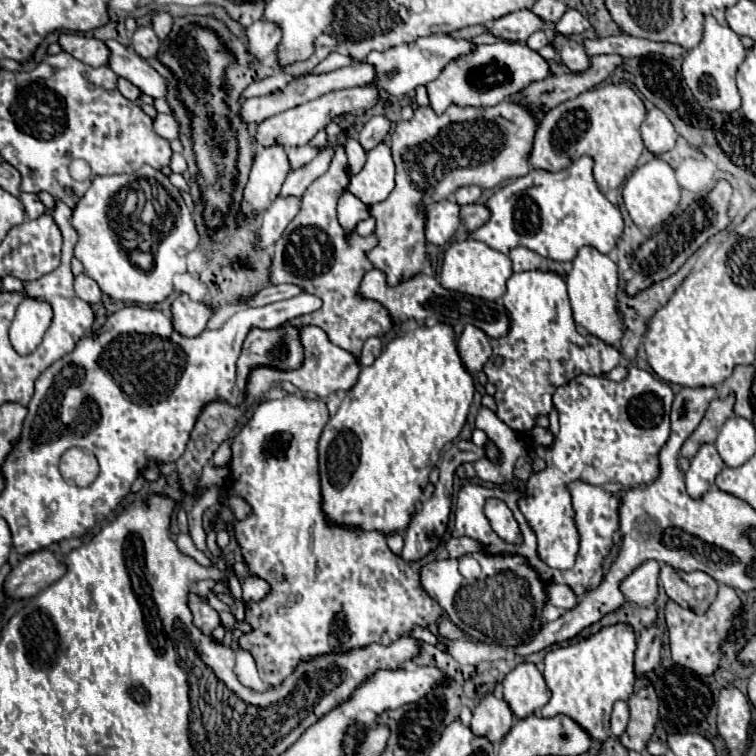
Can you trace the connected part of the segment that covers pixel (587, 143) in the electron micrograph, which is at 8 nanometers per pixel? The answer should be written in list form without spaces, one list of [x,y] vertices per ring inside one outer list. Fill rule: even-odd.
[[[607,83],[589,89],[545,113],[545,119],[535,133],[531,165],[537,169],[559,171],[581,155],[589,155],[595,159],[593,175],[599,189],[603,193],[607,189],[615,189],[625,181],[625,177],[631,175],[645,149],[639,133],[645,115],[647,109],[641,97],[625,83]]]

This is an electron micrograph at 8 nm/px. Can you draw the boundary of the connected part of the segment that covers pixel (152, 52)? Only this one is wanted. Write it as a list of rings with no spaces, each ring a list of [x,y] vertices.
[[[137,27],[131,33],[131,45],[133,45],[135,53],[143,59],[155,57],[159,51],[159,39],[151,27]]]

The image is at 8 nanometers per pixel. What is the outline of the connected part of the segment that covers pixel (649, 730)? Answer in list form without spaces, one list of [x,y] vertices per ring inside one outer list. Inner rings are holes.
[[[639,677],[635,681],[635,699],[629,701],[631,719],[625,733],[621,735],[621,743],[627,749],[633,749],[633,751],[645,749],[657,723],[657,705],[659,705],[659,699],[657,699],[655,687],[649,683],[649,679]]]

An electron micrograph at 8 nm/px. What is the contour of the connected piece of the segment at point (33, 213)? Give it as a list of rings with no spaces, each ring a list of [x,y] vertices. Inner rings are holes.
[[[21,193],[19,199],[21,199],[25,215],[29,219],[37,219],[37,217],[41,217],[45,213],[45,205],[39,201],[37,195],[33,195],[33,193]]]

